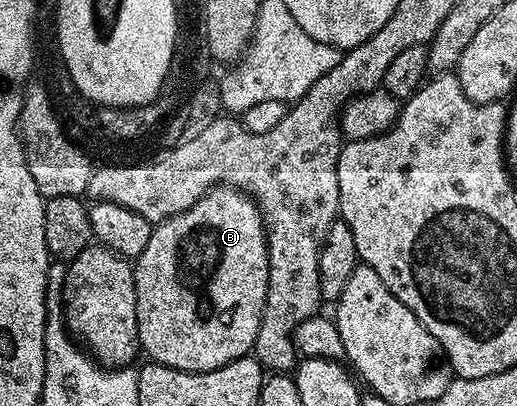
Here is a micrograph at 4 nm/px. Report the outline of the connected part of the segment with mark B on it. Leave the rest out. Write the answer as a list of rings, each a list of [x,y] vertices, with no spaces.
[[[221,185],[205,194],[196,204],[192,204],[192,208],[157,223],[147,246],[144,247],[144,252],[140,252],[140,256],[133,263],[133,268],[136,284],[138,345],[141,353],[147,354],[145,357],[149,361],[159,362],[160,365],[173,370],[199,374],[212,372],[216,368],[224,368],[224,364],[234,362],[237,358],[247,357],[253,351],[268,292],[268,248],[266,247],[266,231],[262,224],[262,211],[258,209],[258,205],[254,203],[249,194],[243,194],[233,186]]]

